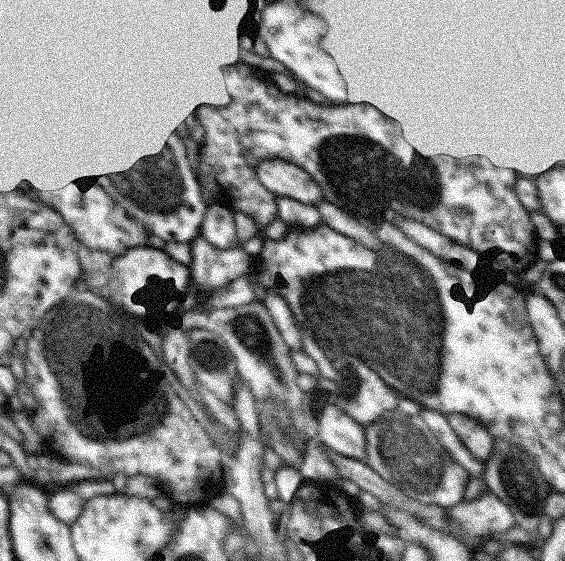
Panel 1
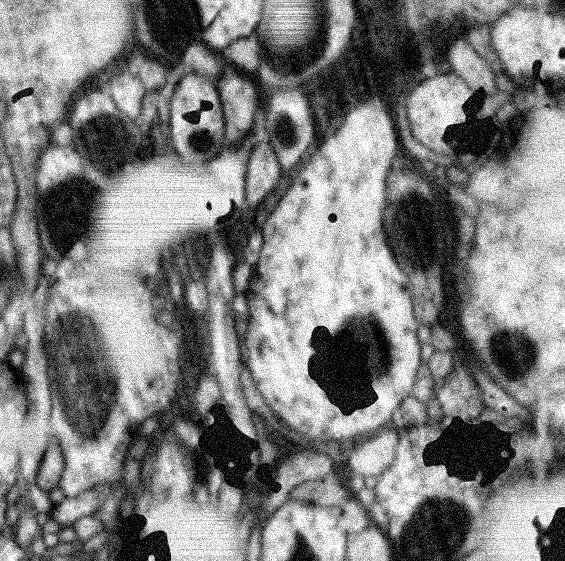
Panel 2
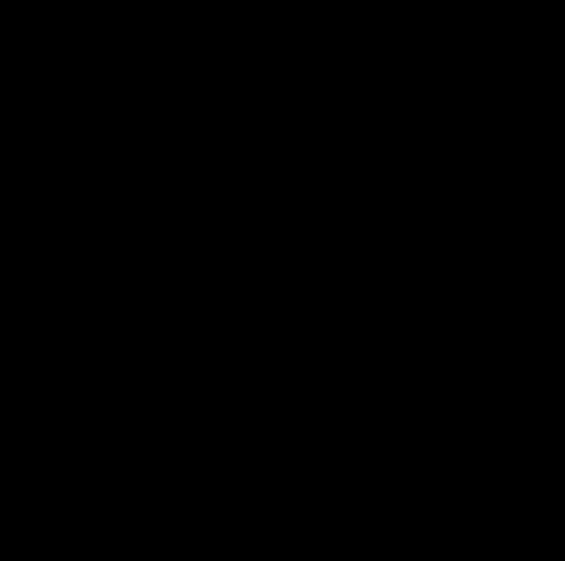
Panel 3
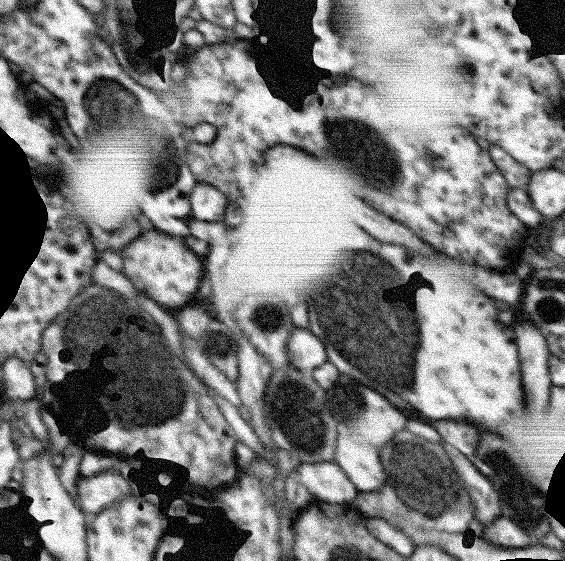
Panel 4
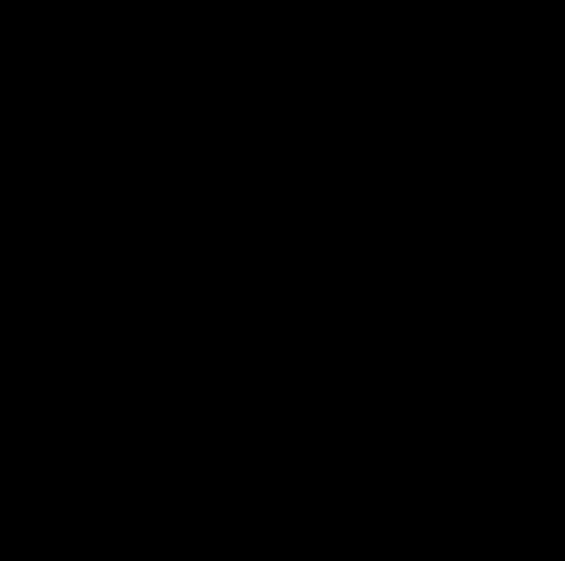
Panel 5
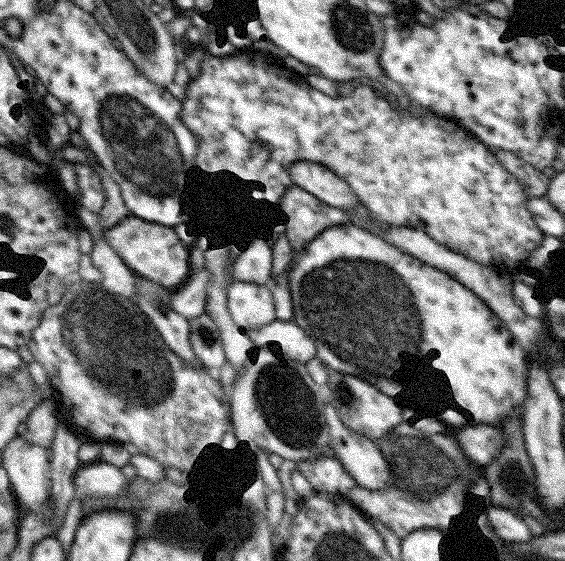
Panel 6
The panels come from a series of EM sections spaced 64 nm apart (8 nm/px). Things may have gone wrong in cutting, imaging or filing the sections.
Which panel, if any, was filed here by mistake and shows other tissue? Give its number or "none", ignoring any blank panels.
2

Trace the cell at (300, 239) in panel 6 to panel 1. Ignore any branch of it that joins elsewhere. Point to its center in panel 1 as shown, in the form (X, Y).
(296, 214)

